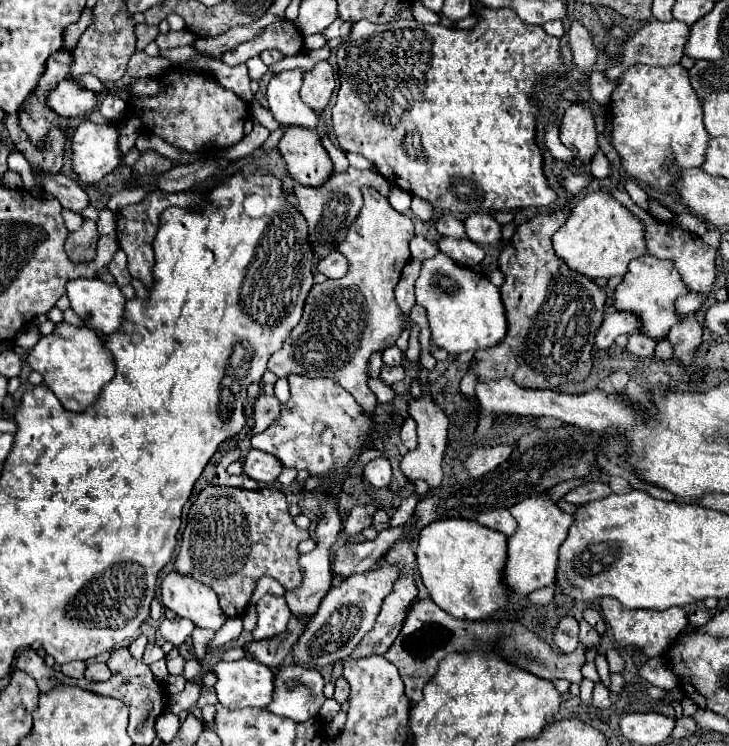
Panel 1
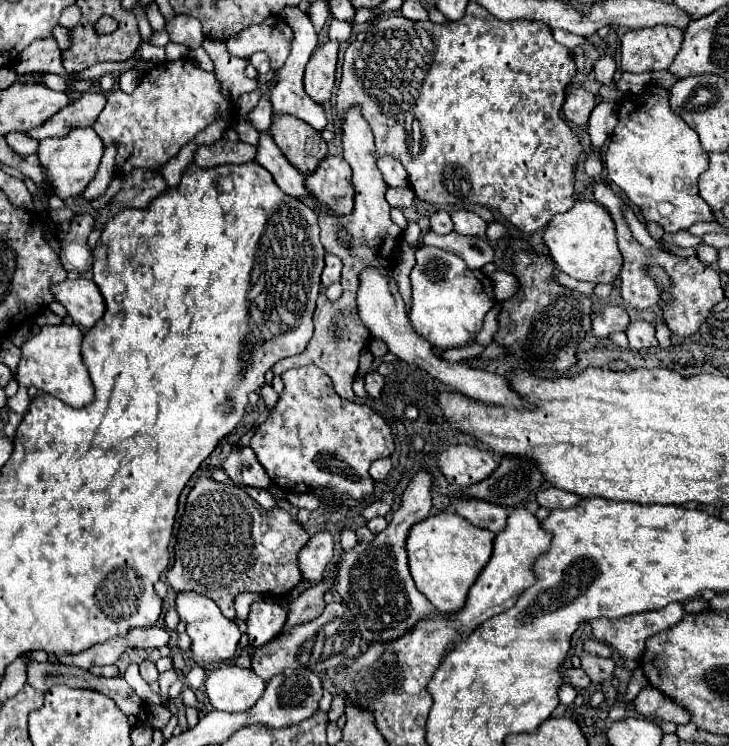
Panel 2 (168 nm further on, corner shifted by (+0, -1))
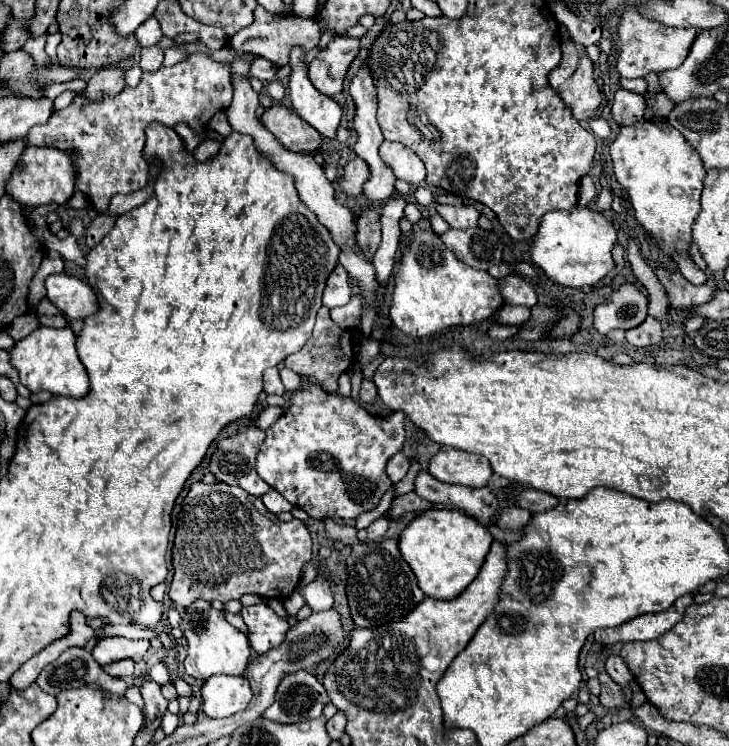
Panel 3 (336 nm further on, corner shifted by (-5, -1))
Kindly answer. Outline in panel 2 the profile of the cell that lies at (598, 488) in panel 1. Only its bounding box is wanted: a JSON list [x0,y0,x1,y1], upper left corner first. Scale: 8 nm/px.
[537,487,583,509]

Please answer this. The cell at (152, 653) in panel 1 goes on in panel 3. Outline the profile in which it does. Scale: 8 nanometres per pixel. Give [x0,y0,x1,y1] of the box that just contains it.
[140,681,168,727]

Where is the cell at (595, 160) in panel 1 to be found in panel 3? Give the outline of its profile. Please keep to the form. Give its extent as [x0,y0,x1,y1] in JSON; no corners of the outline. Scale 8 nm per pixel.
[590,117,610,137]

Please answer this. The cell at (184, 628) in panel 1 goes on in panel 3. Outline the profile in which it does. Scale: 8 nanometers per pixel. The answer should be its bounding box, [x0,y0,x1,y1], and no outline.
[92,637,150,665]

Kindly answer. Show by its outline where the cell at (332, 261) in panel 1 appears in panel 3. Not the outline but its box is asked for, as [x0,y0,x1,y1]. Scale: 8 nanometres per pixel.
[322,265,350,307]

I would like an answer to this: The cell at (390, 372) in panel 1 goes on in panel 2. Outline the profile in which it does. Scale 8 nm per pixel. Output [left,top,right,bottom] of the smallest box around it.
[365,371,385,399]

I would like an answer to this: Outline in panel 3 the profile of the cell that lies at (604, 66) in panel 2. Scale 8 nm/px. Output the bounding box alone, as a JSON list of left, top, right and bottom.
[612,91,646,125]

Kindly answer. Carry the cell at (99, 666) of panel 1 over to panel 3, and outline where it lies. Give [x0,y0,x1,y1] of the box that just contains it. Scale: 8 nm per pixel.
[104,659,134,677]

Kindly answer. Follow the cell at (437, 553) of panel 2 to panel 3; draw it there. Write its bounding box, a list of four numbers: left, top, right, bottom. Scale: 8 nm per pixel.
[400,509,492,599]

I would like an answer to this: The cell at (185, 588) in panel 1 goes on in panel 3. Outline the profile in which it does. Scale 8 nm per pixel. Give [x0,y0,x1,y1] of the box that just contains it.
[180,601,250,681]

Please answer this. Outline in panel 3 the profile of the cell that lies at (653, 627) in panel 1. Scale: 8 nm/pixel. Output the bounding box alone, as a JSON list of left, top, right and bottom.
[594,595,692,645]

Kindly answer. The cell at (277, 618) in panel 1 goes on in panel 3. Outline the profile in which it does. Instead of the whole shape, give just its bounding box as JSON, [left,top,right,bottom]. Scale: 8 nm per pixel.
[242,603,290,655]

